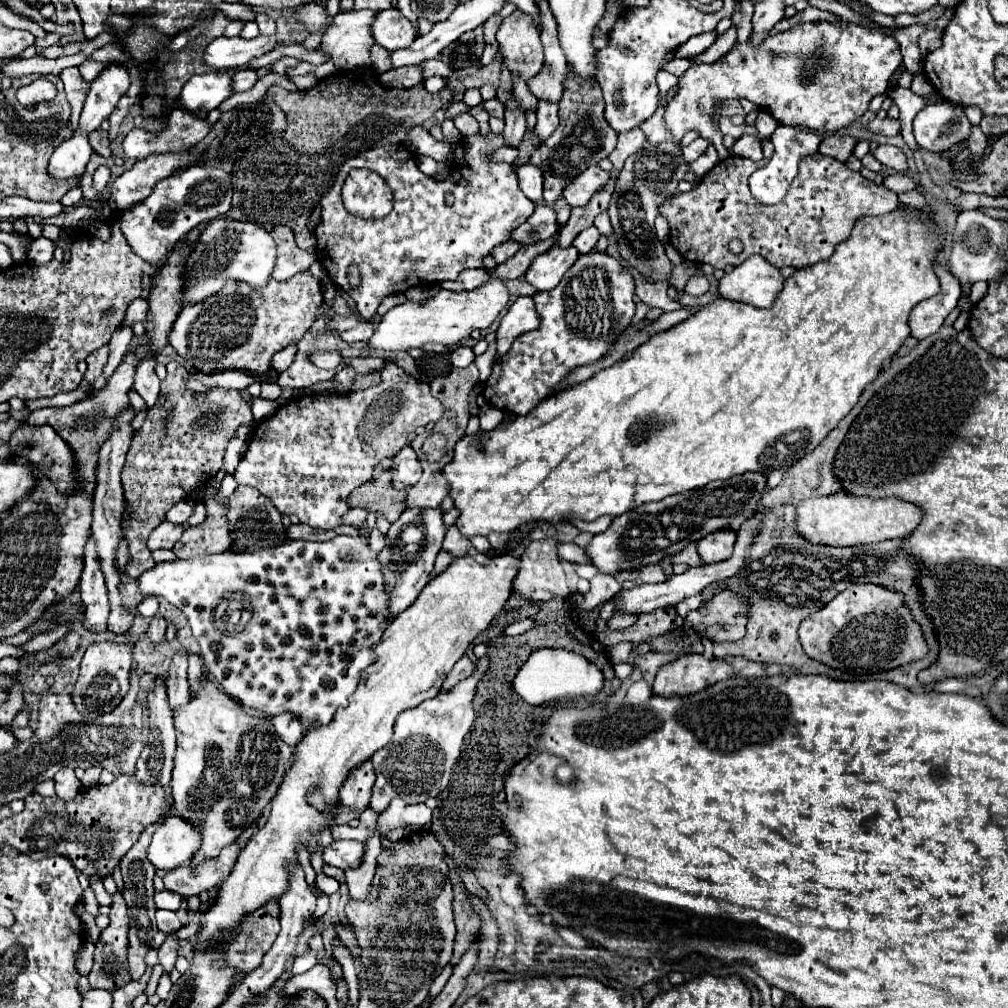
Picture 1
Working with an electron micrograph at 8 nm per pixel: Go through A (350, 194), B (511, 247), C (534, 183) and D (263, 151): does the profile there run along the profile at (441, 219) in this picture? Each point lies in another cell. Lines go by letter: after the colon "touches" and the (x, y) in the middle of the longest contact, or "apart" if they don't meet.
A: touches (381, 177)
B: touches (498, 245)
C: touches (519, 187)
D: touches (354, 157)

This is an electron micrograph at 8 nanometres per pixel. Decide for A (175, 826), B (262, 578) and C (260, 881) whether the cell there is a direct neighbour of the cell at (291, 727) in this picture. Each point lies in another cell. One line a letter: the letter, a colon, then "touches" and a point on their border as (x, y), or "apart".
A: apart
B: touches (295, 717)
C: touches (299, 742)

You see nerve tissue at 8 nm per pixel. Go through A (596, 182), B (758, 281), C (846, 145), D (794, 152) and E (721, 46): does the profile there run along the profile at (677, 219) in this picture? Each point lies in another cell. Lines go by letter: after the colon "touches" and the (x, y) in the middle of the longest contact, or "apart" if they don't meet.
A: apart
B: touches (761, 257)
C: touches (831, 157)
D: touches (765, 165)
E: apart

